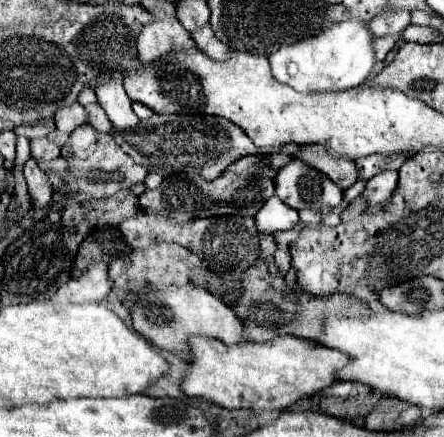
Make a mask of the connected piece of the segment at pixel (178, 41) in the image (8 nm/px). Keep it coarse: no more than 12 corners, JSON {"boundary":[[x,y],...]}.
{"boundary":[[154,18],[138,36],[152,64],[198,46],[176,18]]}

